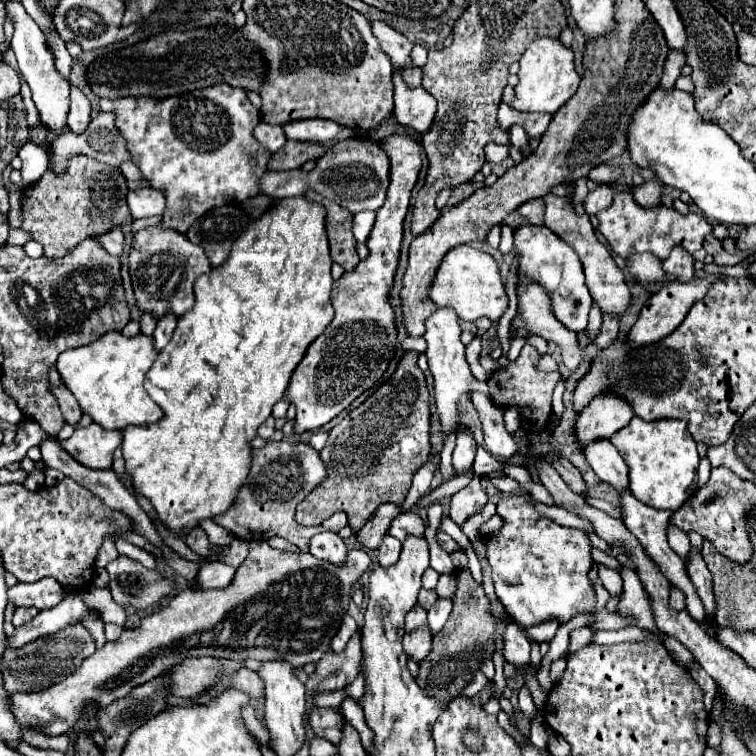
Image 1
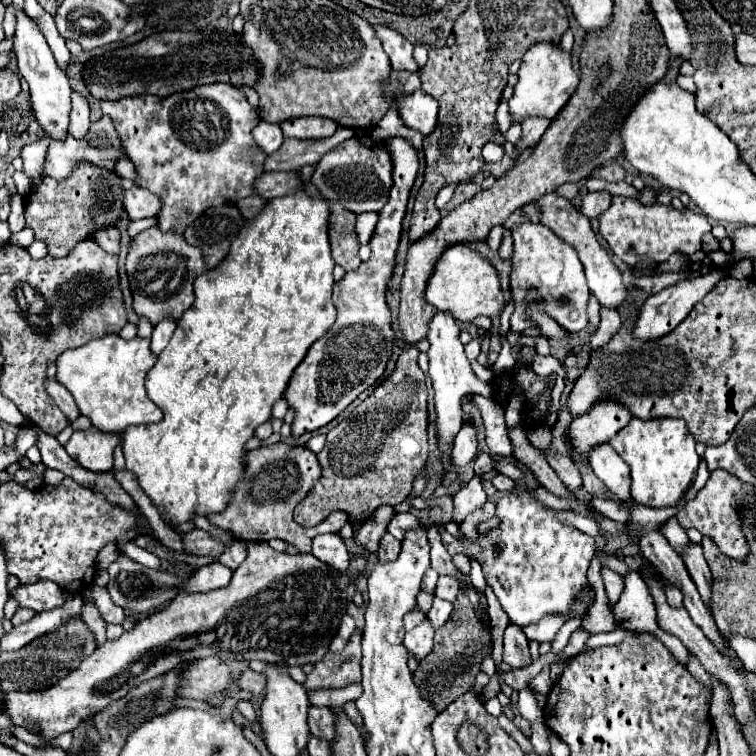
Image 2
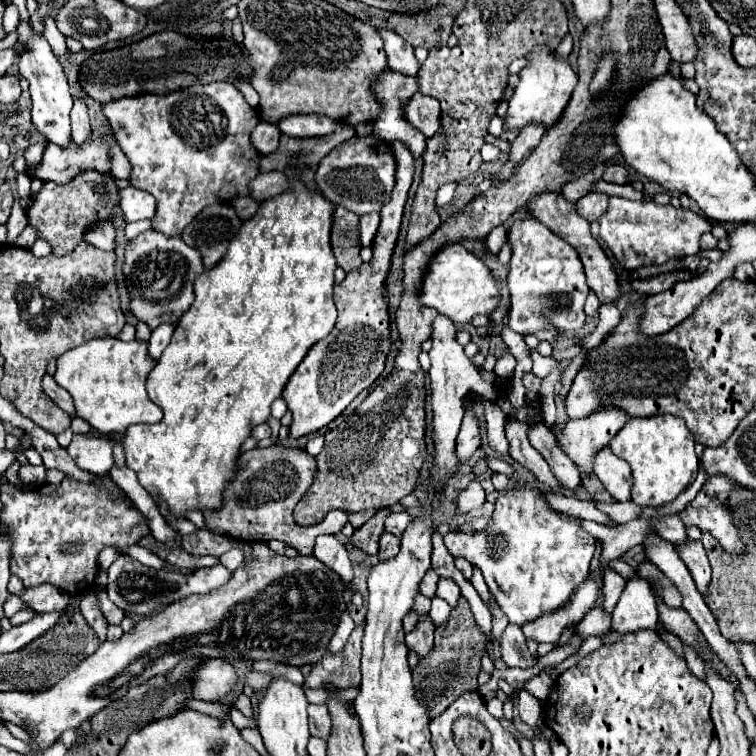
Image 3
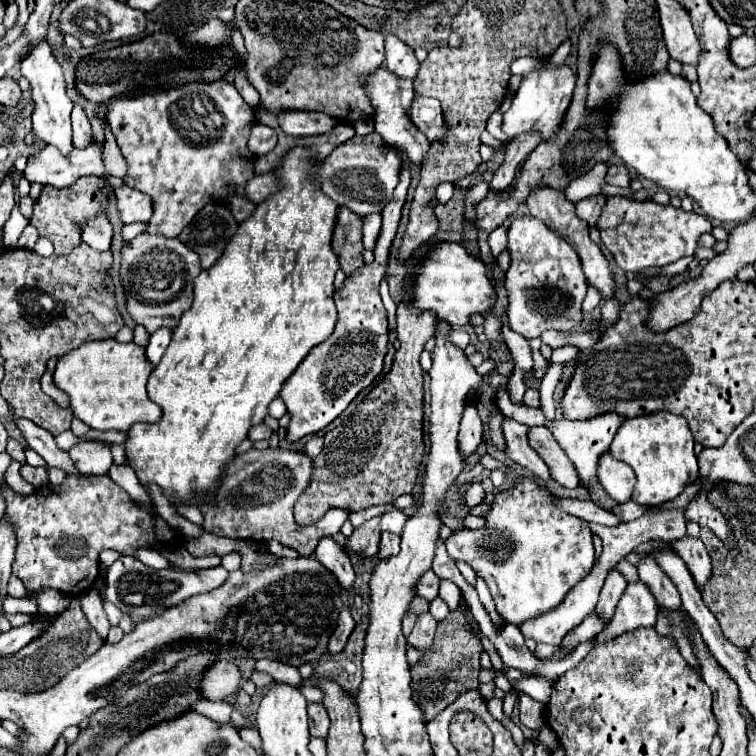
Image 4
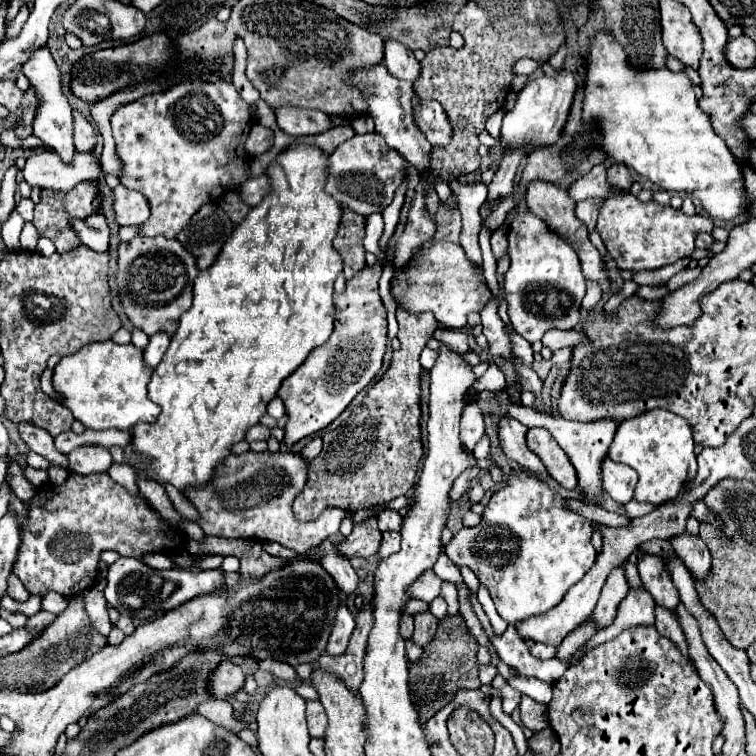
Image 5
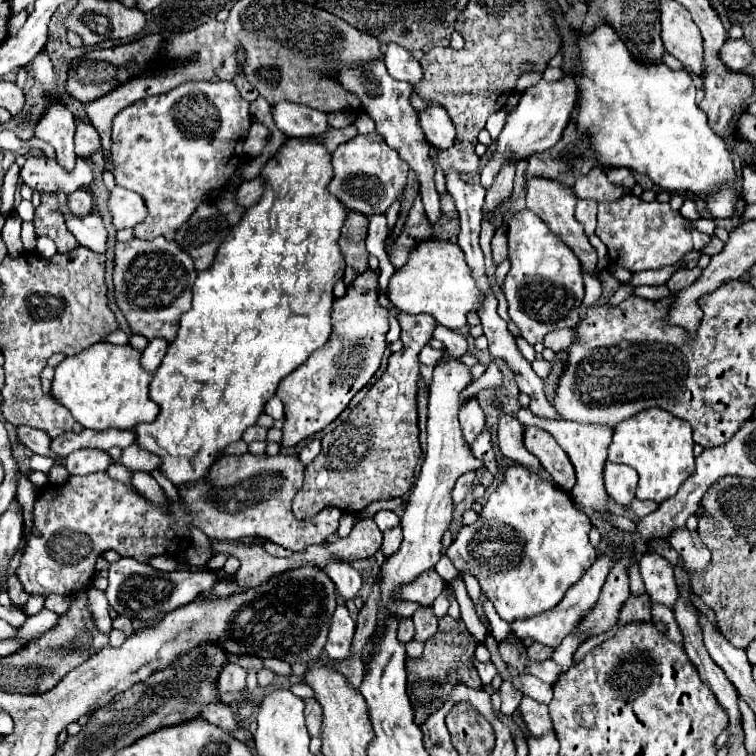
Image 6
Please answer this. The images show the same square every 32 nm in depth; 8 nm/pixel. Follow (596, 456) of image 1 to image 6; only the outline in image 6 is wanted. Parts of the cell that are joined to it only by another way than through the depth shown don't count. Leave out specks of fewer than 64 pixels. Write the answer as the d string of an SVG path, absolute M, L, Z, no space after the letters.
M606 462L606 466L604 466L604 482L606 482L608 496L614 502L618 502L622 506L628 506L634 500L636 484L638 484L638 474L634 472L634 468Z

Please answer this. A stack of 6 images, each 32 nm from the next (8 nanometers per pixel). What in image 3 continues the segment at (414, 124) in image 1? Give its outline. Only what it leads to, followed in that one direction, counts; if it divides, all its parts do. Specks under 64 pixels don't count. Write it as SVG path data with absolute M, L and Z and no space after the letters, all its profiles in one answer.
M416 92L412 96L412 100L406 104L404 108L406 120L418 128L426 138L432 138L434 134L440 132L440 104L438 100L430 98L430 96L420 96L420 92Z

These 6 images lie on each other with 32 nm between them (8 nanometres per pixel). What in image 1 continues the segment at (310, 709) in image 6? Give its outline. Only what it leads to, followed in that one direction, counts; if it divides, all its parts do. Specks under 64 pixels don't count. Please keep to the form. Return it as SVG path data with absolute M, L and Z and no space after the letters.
M314 708L308 716L308 722L310 722L310 728L314 732L314 736L320 736L320 738L326 738L330 740L332 744L338 744L340 736L342 736L342 716L332 710L332 708Z

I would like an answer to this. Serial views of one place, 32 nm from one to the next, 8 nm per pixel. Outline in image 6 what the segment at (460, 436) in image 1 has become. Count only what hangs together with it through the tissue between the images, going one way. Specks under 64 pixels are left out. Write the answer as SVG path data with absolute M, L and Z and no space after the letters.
M468 398L462 404L462 410L458 412L460 418L460 428L462 428L462 436L466 438L468 444L472 444L476 440L476 436L482 432L484 428L484 412L478 404L476 398Z

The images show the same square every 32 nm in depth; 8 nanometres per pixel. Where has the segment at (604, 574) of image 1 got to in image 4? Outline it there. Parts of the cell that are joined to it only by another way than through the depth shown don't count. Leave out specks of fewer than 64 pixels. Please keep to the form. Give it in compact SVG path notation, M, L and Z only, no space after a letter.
M611 570L608 578L606 578L606 584L604 584L602 592L600 592L598 606L594 610L602 622L610 622L612 620L616 604L620 602L626 586L628 586L628 582L624 580L624 576L618 570Z

